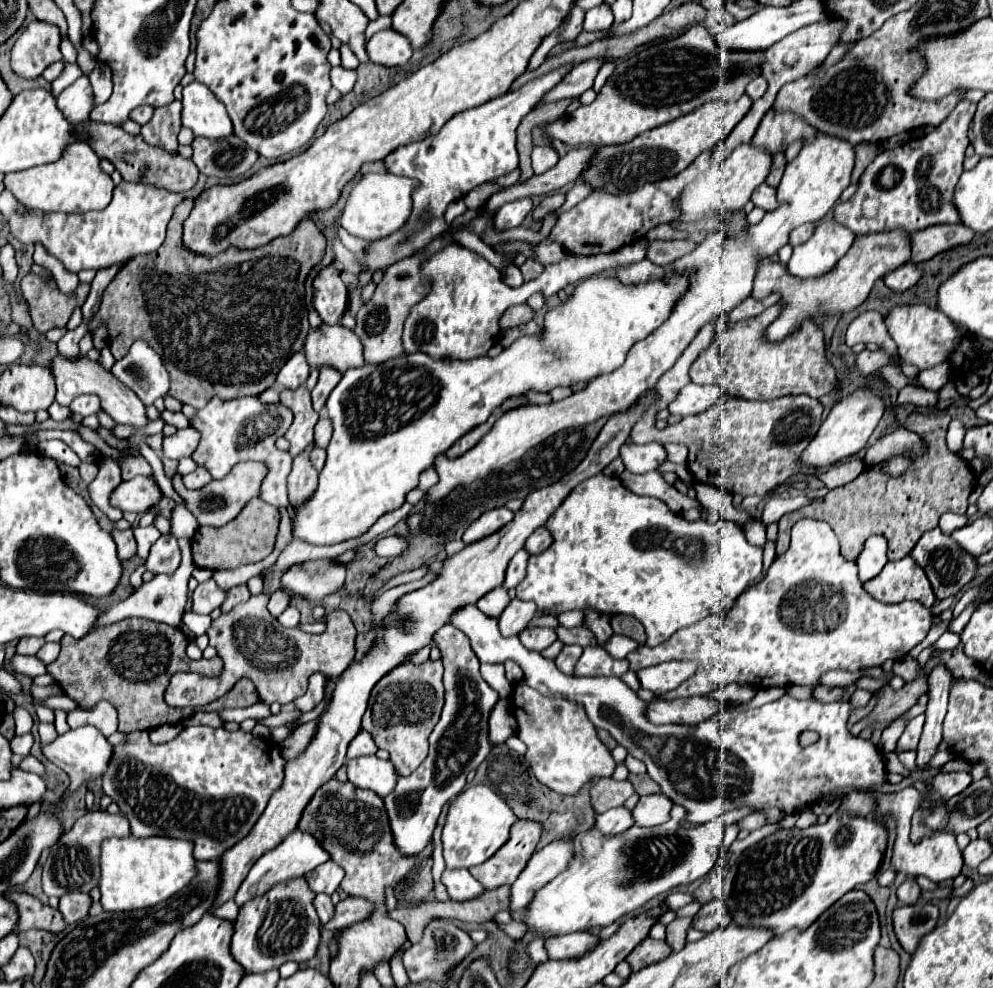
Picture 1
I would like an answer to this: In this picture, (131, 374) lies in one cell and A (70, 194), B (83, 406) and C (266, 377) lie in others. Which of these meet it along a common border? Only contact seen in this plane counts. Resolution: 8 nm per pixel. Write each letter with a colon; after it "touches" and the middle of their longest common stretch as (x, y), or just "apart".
A: apart
B: apart
C: touches (158, 356)

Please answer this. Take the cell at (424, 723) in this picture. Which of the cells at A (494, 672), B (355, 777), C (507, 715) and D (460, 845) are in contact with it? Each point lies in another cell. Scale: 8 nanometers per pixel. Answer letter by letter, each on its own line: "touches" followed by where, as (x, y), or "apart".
A: apart
B: touches (394, 766)
C: apart
D: apart

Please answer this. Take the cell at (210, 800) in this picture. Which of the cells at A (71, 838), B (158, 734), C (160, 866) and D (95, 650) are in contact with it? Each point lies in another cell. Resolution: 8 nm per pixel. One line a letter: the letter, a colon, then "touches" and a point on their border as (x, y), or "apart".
A: touches (127, 821)
B: touches (163, 742)
C: touches (173, 837)
D: touches (138, 730)

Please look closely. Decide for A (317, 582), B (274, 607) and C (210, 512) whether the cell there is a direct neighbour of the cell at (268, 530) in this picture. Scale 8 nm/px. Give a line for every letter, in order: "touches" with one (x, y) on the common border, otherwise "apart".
A: apart
B: apart
C: touches (233, 518)

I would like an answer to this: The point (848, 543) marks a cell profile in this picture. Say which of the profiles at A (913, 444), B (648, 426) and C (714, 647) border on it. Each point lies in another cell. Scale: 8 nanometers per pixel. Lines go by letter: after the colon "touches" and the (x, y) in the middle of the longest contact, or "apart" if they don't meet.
A: touches (920, 436)
B: touches (851, 480)
C: touches (834, 534)

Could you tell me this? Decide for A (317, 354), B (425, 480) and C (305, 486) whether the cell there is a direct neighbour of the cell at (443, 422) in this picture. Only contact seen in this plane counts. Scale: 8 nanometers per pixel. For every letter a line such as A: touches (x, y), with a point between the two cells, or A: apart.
A: touches (353, 367)
B: touches (420, 473)
C: touches (312, 493)

